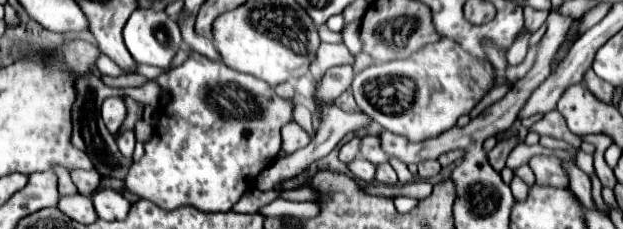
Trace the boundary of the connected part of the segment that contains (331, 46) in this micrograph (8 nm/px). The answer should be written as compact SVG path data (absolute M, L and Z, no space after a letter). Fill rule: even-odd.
M321 43L319 51L317 51L317 59L313 61L313 67L309 67L309 75L319 85L329 67L345 65L345 63L353 65L353 61L355 61L353 55L349 53L349 49L343 43Z

